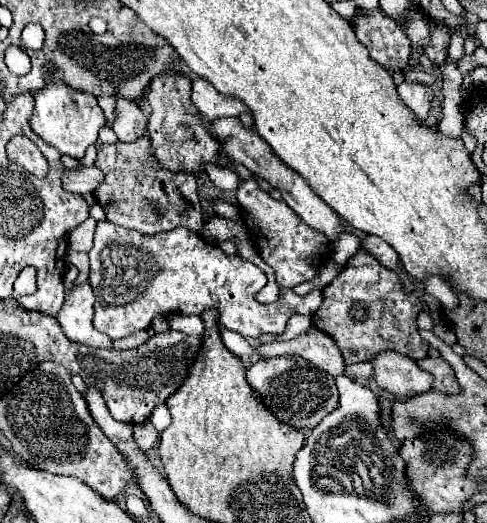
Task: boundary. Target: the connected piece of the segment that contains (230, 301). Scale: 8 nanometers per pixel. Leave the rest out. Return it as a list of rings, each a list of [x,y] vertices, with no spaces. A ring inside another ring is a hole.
[[[97,222],[95,244],[89,250],[91,258],[91,274],[89,284],[95,292],[95,314],[93,326],[95,330],[107,334],[113,340],[125,338],[137,330],[145,330],[151,326],[155,316],[169,314],[201,314],[203,310],[215,308],[219,312],[219,324],[239,332],[245,338],[259,338],[261,334],[283,334],[287,320],[293,312],[297,314],[315,314],[321,306],[321,290],[313,290],[307,296],[299,296],[292,289],[281,290],[276,304],[259,304],[255,294],[265,286],[265,272],[257,268],[253,262],[243,260],[241,256],[225,254],[219,246],[205,242],[201,236],[191,234],[189,230],[171,230],[155,236],[141,234],[137,230],[127,230],[113,222]]]

